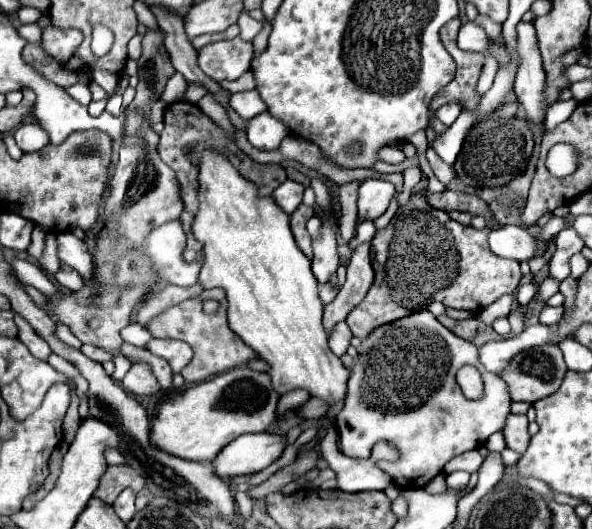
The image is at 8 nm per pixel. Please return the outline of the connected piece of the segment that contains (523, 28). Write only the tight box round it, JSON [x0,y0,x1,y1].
[515,22,545,122]

